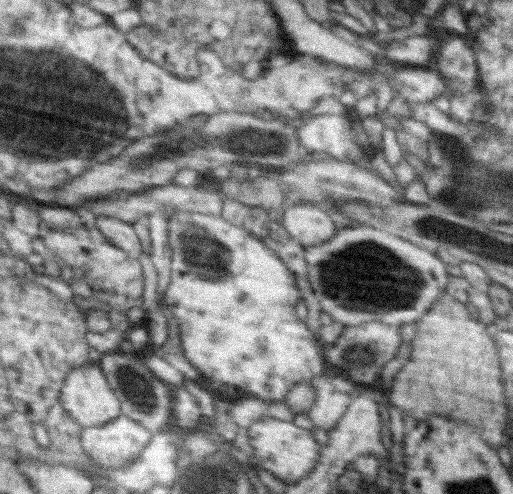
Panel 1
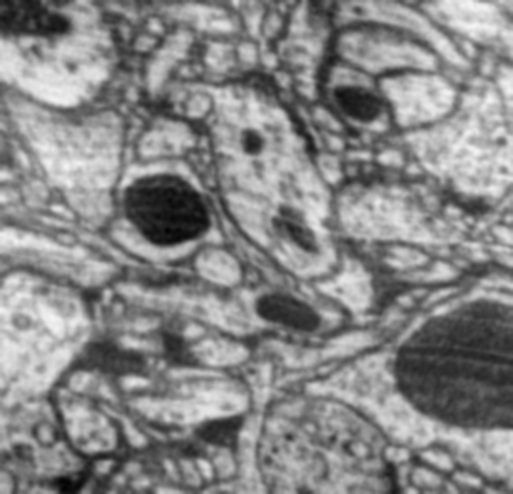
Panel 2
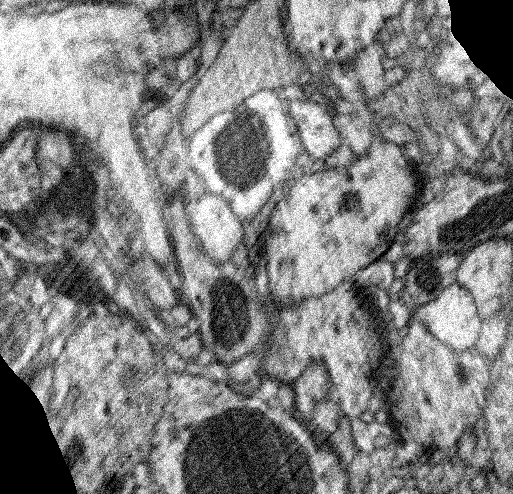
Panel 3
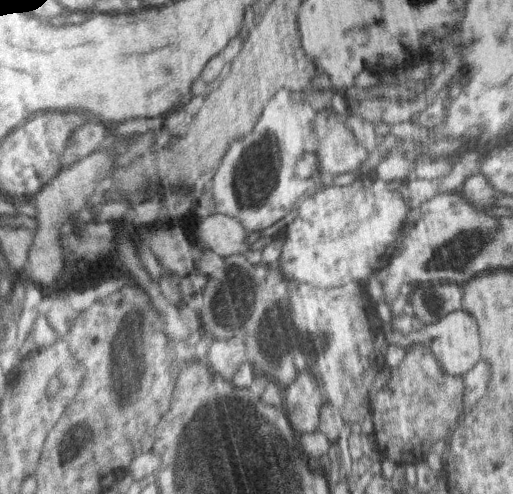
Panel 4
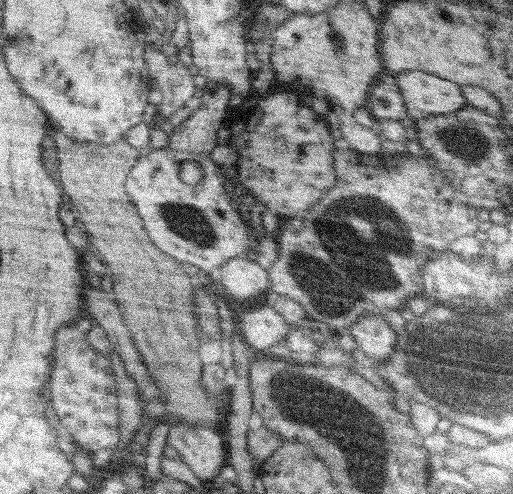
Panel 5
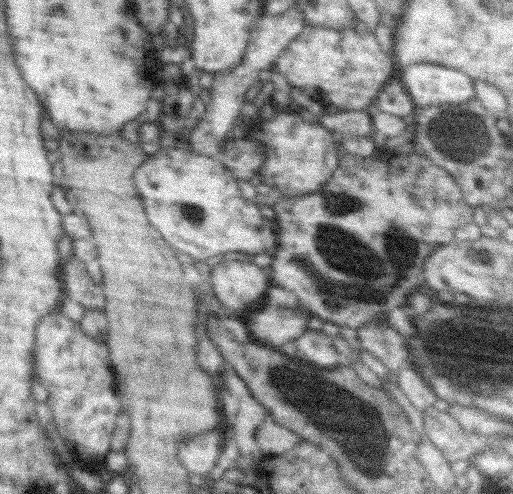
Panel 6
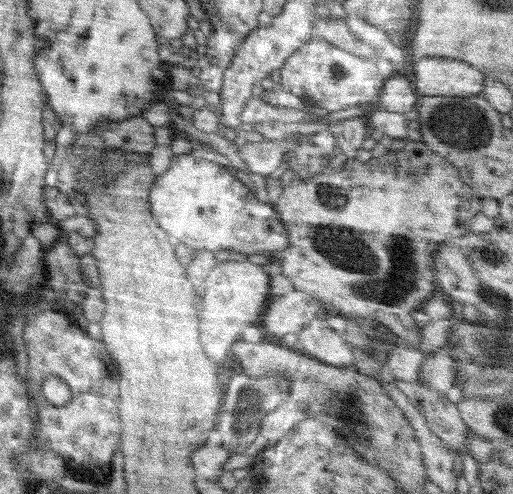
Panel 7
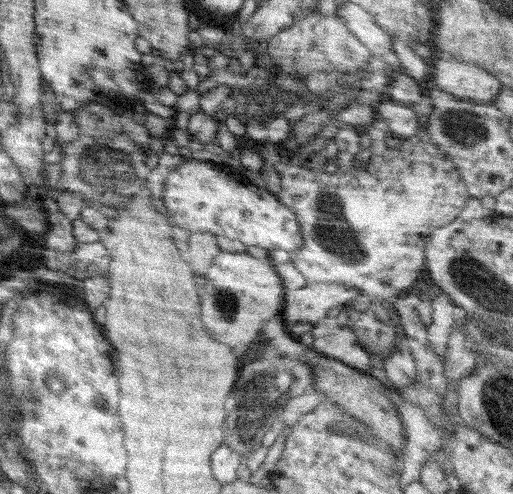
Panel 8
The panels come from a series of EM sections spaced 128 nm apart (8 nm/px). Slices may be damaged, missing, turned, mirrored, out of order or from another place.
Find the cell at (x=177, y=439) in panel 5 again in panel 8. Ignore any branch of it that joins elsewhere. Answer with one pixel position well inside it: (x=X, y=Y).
(x=225, y=464)

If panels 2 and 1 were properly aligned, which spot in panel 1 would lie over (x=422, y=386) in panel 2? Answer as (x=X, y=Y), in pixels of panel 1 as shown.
(x=102, y=95)

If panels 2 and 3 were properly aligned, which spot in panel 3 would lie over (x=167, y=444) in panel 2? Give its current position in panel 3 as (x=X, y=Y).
(x=33, y=250)

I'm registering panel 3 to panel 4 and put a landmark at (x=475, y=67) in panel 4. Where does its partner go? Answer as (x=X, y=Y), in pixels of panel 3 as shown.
(x=444, y=35)

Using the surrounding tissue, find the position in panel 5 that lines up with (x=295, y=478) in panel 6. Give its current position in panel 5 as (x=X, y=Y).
(x=294, y=476)

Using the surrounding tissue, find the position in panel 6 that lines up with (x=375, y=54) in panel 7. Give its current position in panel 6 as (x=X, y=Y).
(x=381, y=48)

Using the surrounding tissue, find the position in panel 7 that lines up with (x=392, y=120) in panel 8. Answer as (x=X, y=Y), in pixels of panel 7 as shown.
(x=392, y=125)

